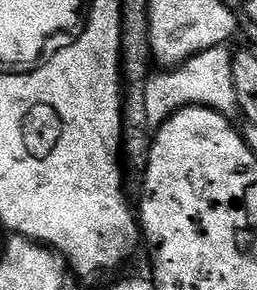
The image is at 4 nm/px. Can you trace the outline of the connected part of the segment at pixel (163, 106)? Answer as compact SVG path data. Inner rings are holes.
M216 47L195 54L184 63L169 70L162 70L149 77L146 86L146 118L150 128L158 128L172 114L184 107L210 107L222 114L231 115L238 108L234 92L232 54L227 47Z

